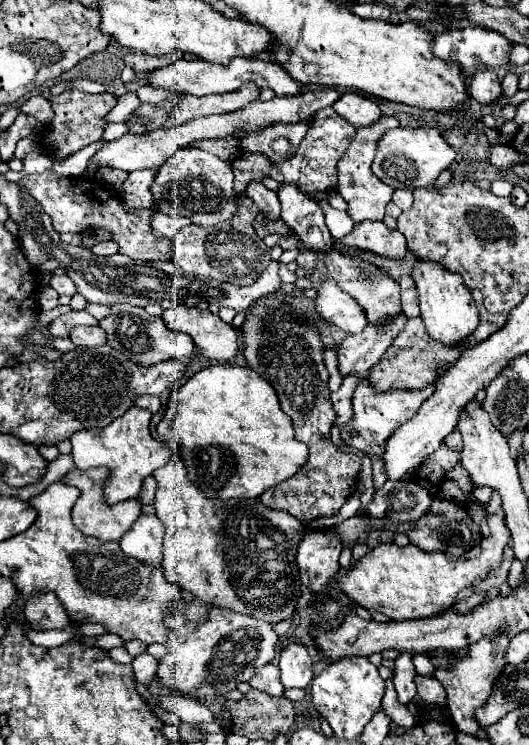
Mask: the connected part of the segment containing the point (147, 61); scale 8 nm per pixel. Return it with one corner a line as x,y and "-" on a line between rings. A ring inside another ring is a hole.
143,52
125,56
125,64
135,72
151,72
151,70
175,64
179,60
183,60
183,52
171,52
171,56
147,56

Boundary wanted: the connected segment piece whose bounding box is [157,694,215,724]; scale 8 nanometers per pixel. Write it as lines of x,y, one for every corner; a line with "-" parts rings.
173,694
169,696
157,696
159,704
173,712
181,722
185,724
197,724
197,722
215,722
215,716
209,708
205,708
201,702
191,698
177,698

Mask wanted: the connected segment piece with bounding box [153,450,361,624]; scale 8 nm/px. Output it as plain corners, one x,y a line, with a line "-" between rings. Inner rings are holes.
175,450
175,454
169,458
169,462
167,462
163,468
157,468
157,470
153,472
153,476
155,476
155,480
157,480
155,514
157,514
157,516
163,520
163,524
165,524
165,542
163,542
163,556
165,556
165,558
163,558
163,570
165,570
165,578
167,578
171,584
175,584
175,586
179,586
179,588
185,588
185,590
189,590
189,592
195,594
193,600
191,600
187,606
183,606
181,610
185,612
185,618
187,618
187,620
195,620
197,624
201,624
201,622
205,620
205,616
207,616
207,608
227,608
227,610
233,610
233,612
251,614
251,616
255,616
255,618
259,618
259,620
267,620
267,622
271,622
271,624
281,622
281,620
289,620
289,618
293,616
295,606
297,606
297,600
299,600
299,596
301,596
301,580
299,580
297,562
295,562
299,540
303,538
305,532
313,530
326,531
329,528
339,525
343,521
357,515
361,505
360,493
354,492
337,514
330,517
321,517
303,524
303,522
295,520
295,516
291,516
291,514
285,512
285,510
275,510
275,508
265,506
259,498
249,498
249,500
229,500
227,504
221,502
221,500
211,500
211,498
205,498
205,494
203,494
203,492
201,492
193,482
187,480
187,470
185,470
185,464
183,464
181,454
179,454
177,450

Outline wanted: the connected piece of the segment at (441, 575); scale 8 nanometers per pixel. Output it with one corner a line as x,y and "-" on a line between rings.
493,490
491,500
485,504
485,512
487,512
487,518
481,522
481,542
477,546
473,546
471,550
467,550
463,556
449,556
439,550
423,552
411,544
409,546
397,546
393,542
379,544
377,548
369,550
363,558
353,562
349,570
337,572
335,576
331,576
327,582
327,588
343,592
345,596
349,596
353,602
367,608
369,612
383,612
391,620
413,620
413,618
435,616
435,614
443,612
445,608
451,608
455,602
455,596
463,588
469,588
469,586
473,586
473,582
483,580
493,568
497,568
501,564
503,548
509,542
509,528
505,526
505,512
501,508
501,496
497,490

